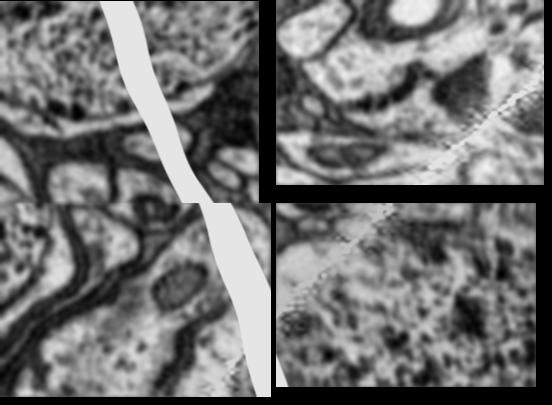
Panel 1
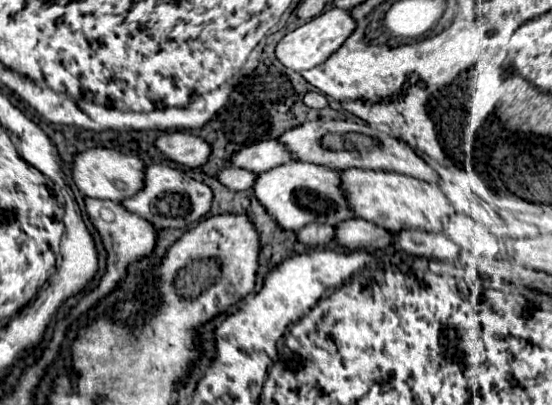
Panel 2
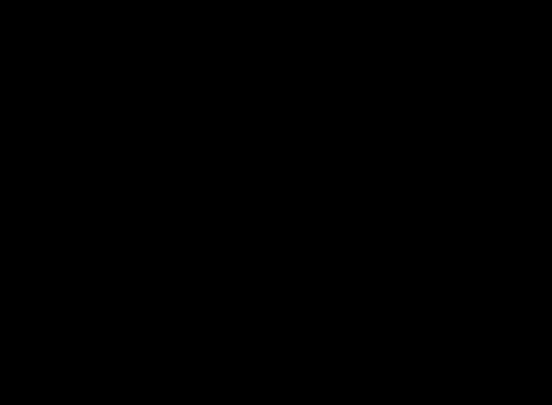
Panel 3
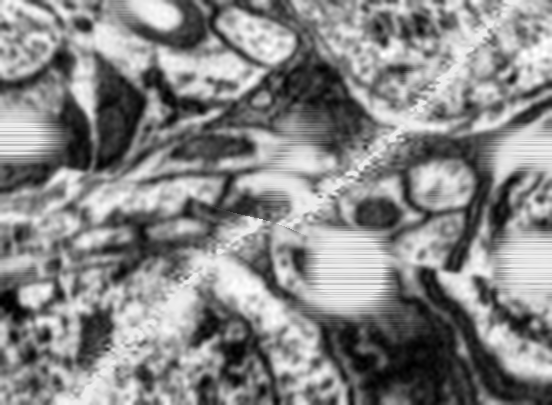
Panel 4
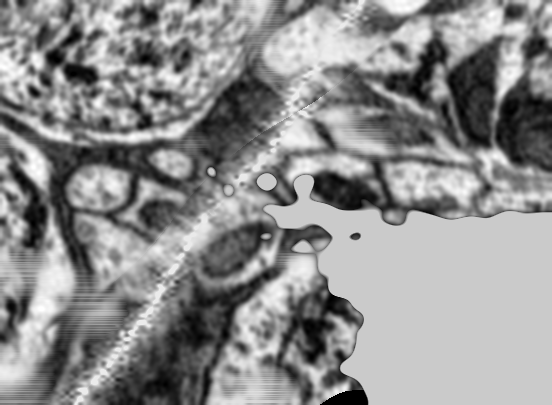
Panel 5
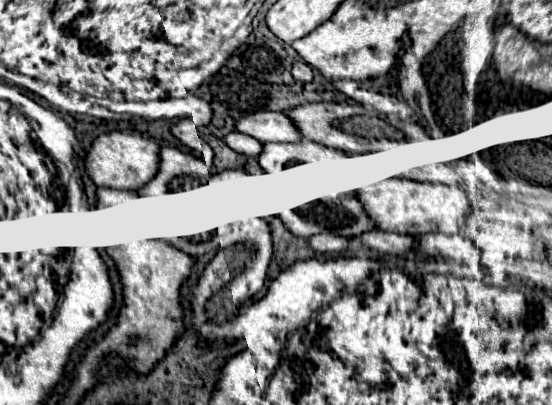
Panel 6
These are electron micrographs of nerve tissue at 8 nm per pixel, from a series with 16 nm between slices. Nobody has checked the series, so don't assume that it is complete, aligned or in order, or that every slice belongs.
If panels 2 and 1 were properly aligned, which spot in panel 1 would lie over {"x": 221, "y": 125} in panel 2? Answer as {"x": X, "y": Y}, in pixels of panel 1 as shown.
{"x": 207, "y": 116}

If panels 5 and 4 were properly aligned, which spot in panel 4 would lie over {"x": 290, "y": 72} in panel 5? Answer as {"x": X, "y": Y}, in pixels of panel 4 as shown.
{"x": 268, "y": 61}

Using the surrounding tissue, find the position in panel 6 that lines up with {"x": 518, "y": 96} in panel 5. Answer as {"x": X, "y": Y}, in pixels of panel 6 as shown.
{"x": 490, "y": 79}

